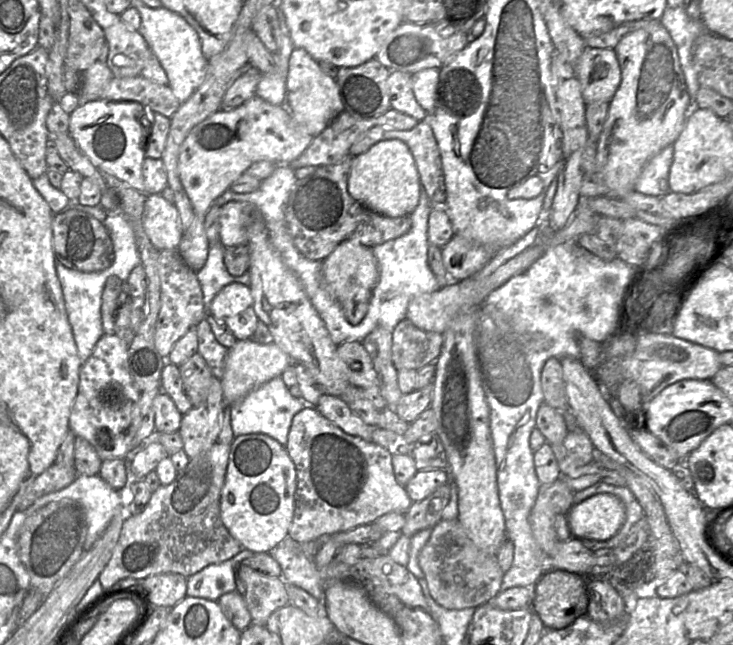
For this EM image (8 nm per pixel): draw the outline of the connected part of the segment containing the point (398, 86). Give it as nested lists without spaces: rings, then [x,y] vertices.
[[[391,71],[387,79],[390,108],[425,120],[428,113],[421,107],[413,92],[412,74],[402,71]]]

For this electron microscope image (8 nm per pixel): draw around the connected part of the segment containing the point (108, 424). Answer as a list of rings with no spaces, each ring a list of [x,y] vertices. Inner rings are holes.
[[[104,334],[80,368],[78,393],[71,410],[69,428],[75,436],[85,438],[102,461],[125,459],[141,424],[141,393],[129,372],[128,349],[129,345],[116,334]]]

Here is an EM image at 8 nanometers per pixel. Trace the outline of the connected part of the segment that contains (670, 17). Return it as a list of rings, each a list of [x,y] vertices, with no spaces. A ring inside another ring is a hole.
[[[684,5],[676,8],[666,7],[660,22],[677,47],[688,93],[691,102],[694,103],[700,83],[693,63],[692,45],[696,37],[709,31],[702,20],[692,20],[688,17]]]

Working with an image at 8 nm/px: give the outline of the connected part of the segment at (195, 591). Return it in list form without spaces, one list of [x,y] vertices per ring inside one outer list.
[[[242,549],[234,557],[212,564],[187,578],[187,596],[218,601],[225,593],[235,591],[235,572],[237,565],[255,553]]]

